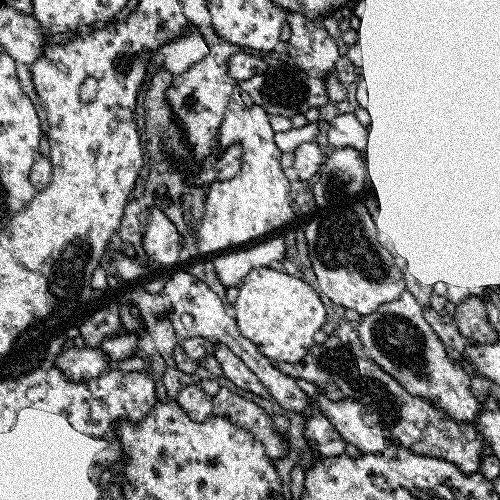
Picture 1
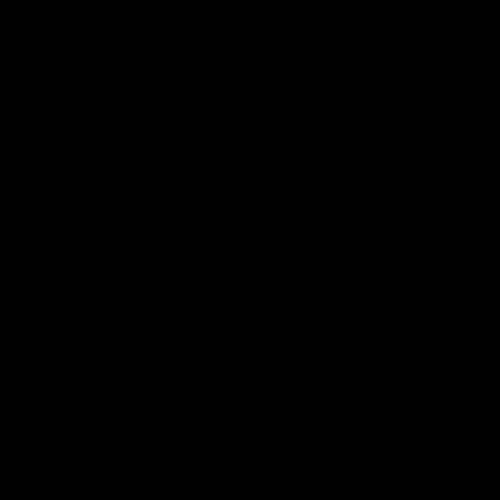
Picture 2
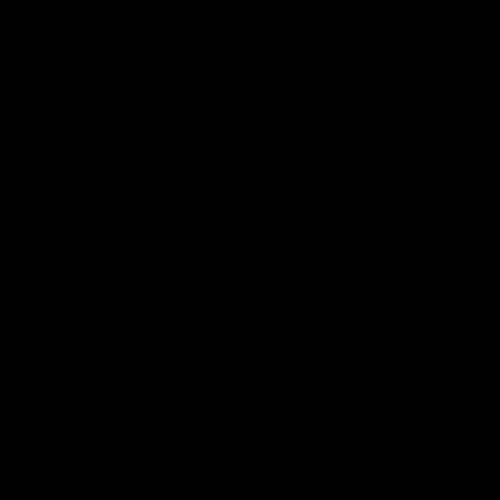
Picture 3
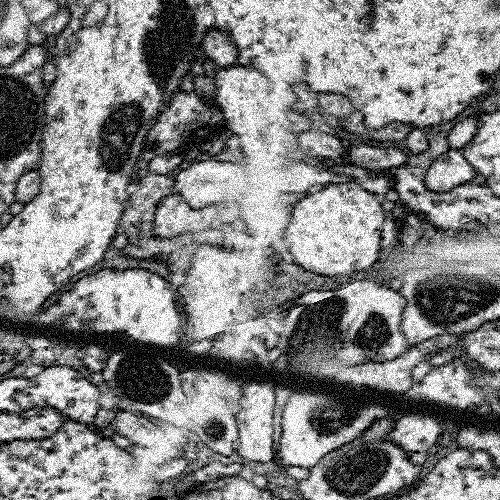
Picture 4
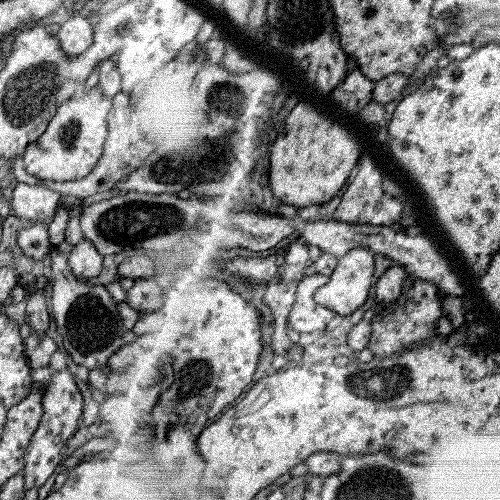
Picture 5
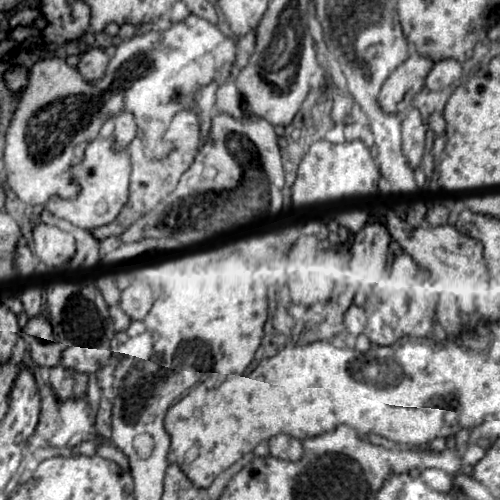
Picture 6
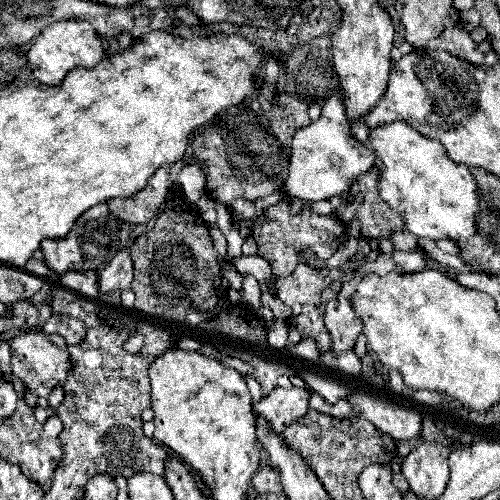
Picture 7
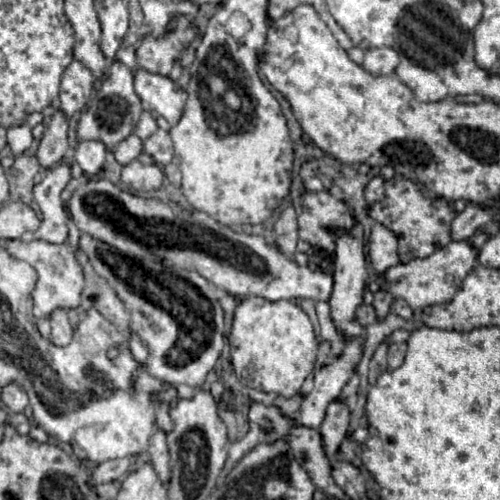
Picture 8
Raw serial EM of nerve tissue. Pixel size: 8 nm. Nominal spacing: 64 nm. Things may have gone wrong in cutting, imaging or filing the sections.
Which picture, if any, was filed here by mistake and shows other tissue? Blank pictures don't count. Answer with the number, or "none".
7

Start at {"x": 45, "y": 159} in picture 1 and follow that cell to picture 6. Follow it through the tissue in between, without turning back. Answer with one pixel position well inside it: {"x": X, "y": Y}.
{"x": 281, "y": 446}

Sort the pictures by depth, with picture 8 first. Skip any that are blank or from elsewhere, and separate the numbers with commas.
8, 6, 5, 4, 1

